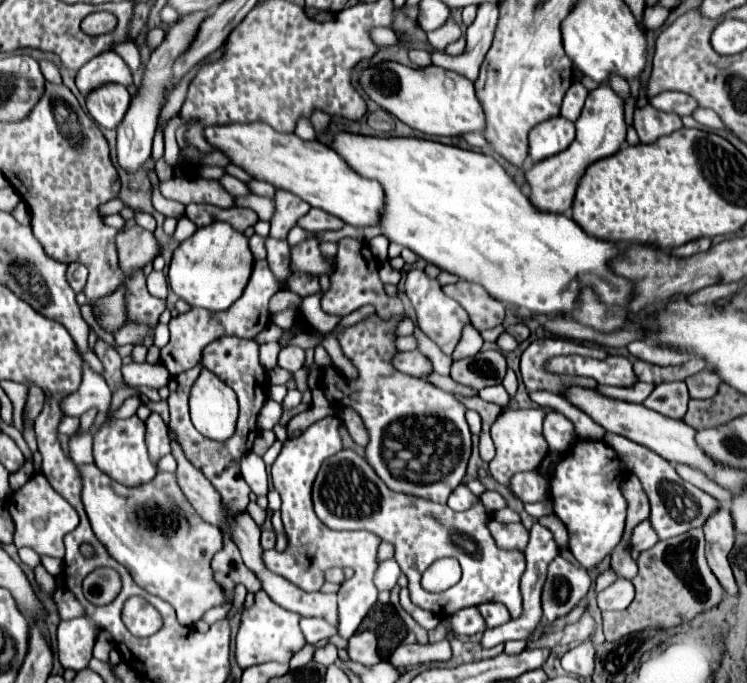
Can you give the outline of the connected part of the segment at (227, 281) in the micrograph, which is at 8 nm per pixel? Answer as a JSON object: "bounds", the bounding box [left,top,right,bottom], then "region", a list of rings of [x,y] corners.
{"bounds":[168,222,254,310],"region":[[[226,222],[198,228],[174,250],[168,272],[170,288],[192,308],[198,306],[206,310],[228,310],[242,296],[250,280],[252,260],[254,256],[250,252],[248,236],[244,236],[244,232],[236,232]]]}

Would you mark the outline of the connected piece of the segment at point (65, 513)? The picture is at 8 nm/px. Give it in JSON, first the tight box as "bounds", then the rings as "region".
{"bounds":[8,474,78,558],"region":[[[42,474],[32,476],[20,490],[16,490],[8,502],[8,512],[14,520],[16,532],[14,532],[14,544],[18,548],[30,546],[38,554],[54,556],[54,558],[64,558],[64,534],[72,532],[78,526],[78,514],[76,510],[48,484],[48,480]]]}

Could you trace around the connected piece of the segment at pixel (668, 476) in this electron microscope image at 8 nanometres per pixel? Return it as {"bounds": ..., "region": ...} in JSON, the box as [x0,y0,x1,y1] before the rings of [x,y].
{"bounds":[604,432,720,540],"region":[[[606,432],[604,442],[616,450],[620,460],[624,460],[626,470],[630,470],[642,482],[642,488],[650,500],[650,506],[652,506],[650,520],[652,520],[652,526],[658,532],[660,540],[680,536],[692,528],[702,528],[704,522],[708,520],[708,516],[712,516],[712,512],[716,512],[716,508],[720,508],[720,502],[716,498],[702,492],[700,488],[692,486],[690,482],[684,482],[676,474],[674,466],[668,460],[664,460],[656,452],[648,450],[646,446],[640,446],[640,444],[628,440],[624,436],[612,434],[612,432]]]}

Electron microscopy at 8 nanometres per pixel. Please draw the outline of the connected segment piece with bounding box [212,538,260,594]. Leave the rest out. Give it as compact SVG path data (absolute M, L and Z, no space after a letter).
M224 538L224 548L214 556L212 568L214 568L216 582L226 592L232 592L236 584L244 584L248 592L254 592L254 594L260 590L260 580L252 570L244 566L240 550L228 538Z

